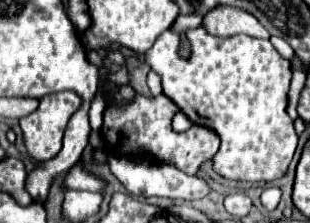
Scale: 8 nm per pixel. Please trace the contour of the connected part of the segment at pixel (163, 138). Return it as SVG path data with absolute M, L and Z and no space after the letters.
M159 94L155 98L135 96L135 102L107 108L103 114L103 136L107 140L107 150L111 154L127 154L127 156L149 156L151 160L169 160L175 164L175 168L195 174L199 166L215 156L219 150L219 136L203 126L191 126L187 132L175 132L171 128L171 118L175 114L177 106L165 94Z

